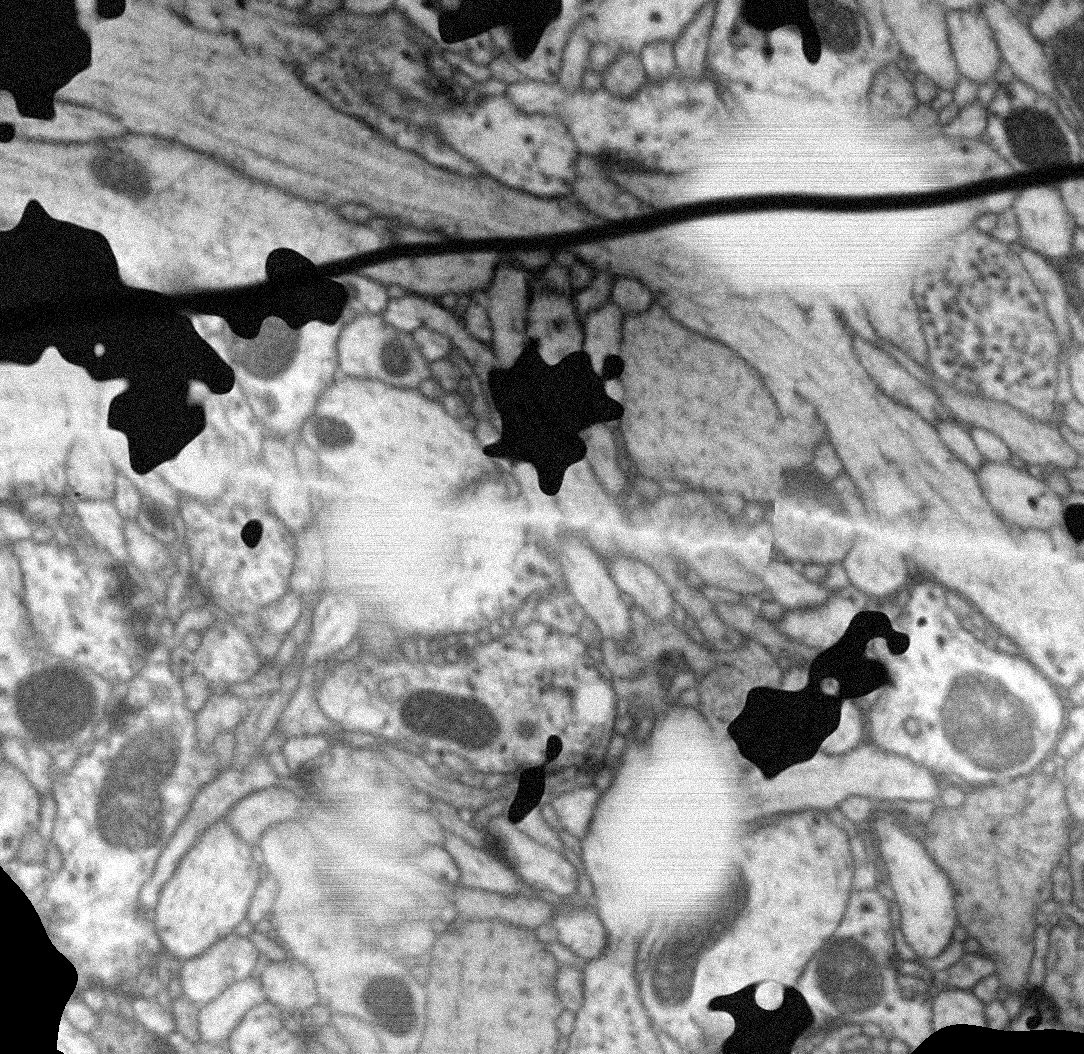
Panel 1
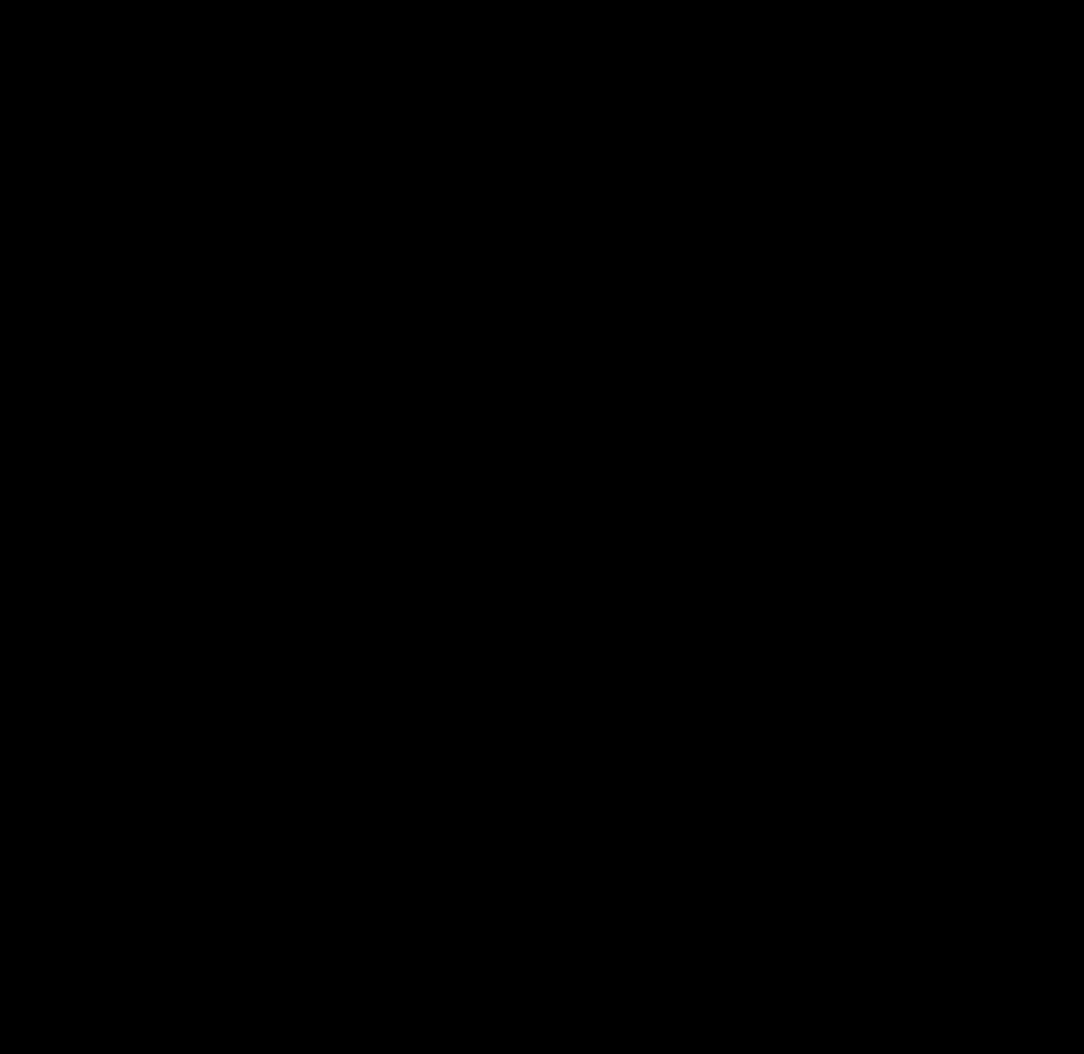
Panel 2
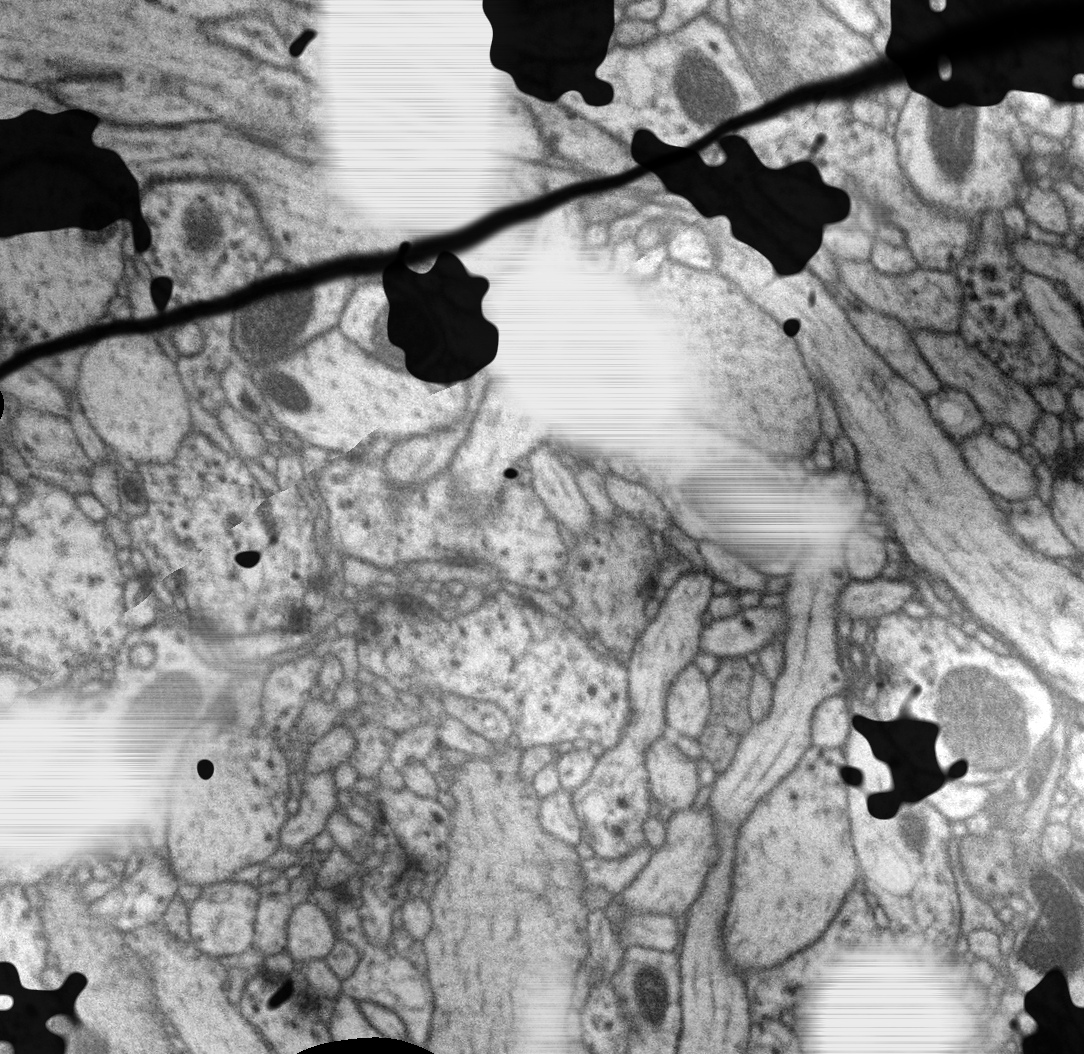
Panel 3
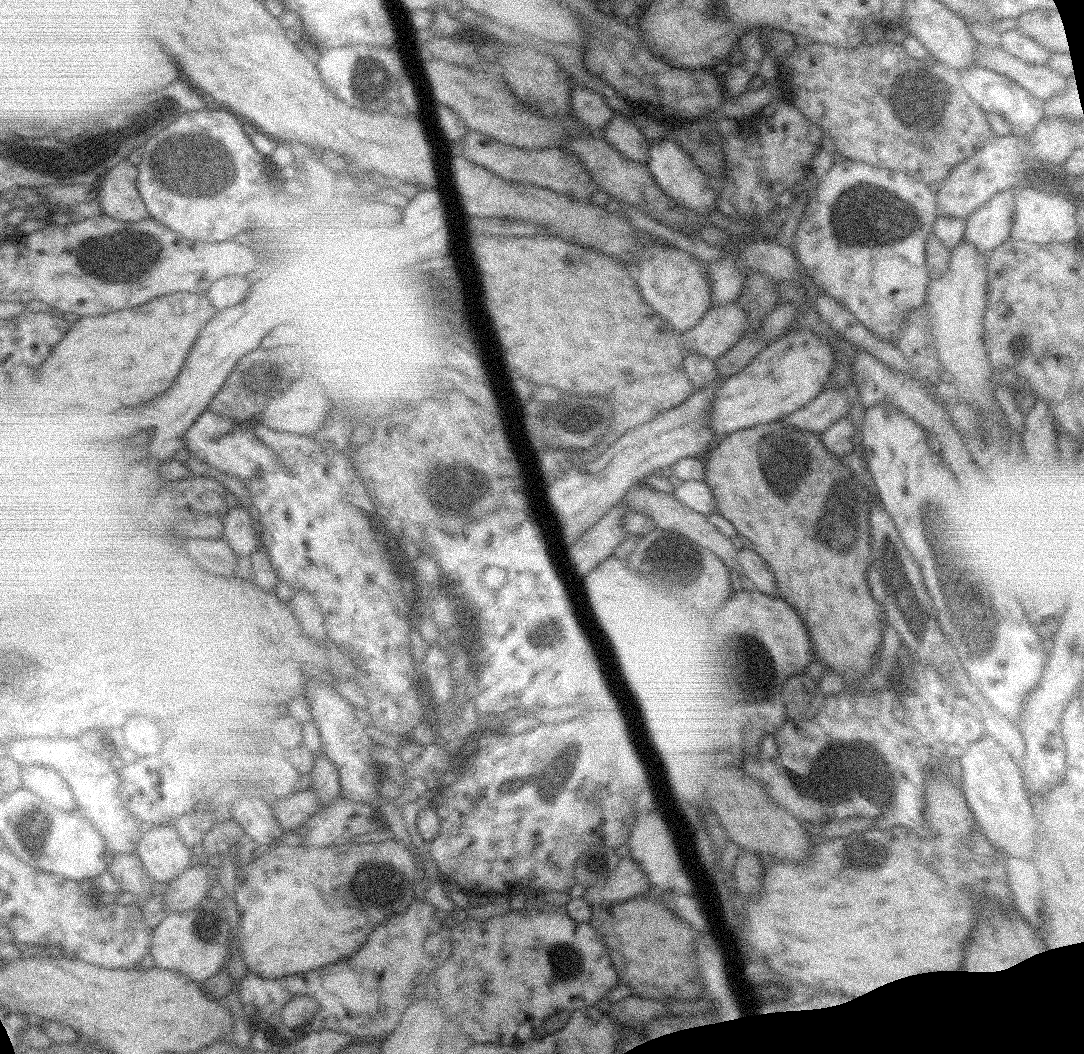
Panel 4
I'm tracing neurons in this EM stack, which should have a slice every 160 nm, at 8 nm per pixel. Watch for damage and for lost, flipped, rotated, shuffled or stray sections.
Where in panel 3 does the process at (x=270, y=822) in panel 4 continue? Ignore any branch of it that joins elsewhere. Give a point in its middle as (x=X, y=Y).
(x=355, y=839)

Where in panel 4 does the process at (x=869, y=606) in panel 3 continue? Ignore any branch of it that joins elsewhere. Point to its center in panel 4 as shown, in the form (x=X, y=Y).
(x=321, y=179)

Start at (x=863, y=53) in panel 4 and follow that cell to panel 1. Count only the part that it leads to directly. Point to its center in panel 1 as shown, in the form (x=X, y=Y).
(x=891, y=95)

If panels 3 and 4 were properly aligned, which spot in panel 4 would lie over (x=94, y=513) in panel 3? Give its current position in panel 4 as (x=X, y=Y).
(x=573, y=919)

